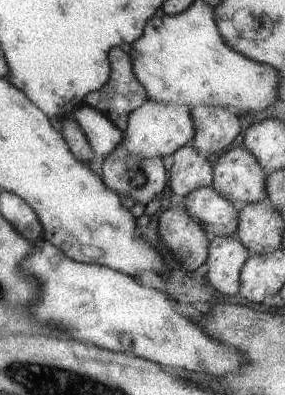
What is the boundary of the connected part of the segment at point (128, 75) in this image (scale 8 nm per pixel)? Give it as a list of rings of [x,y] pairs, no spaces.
[[[112,47],[107,50],[107,59],[110,67],[108,80],[98,90],[89,92],[82,104],[97,110],[123,131],[128,113],[146,100],[146,91],[132,72],[128,53]]]

